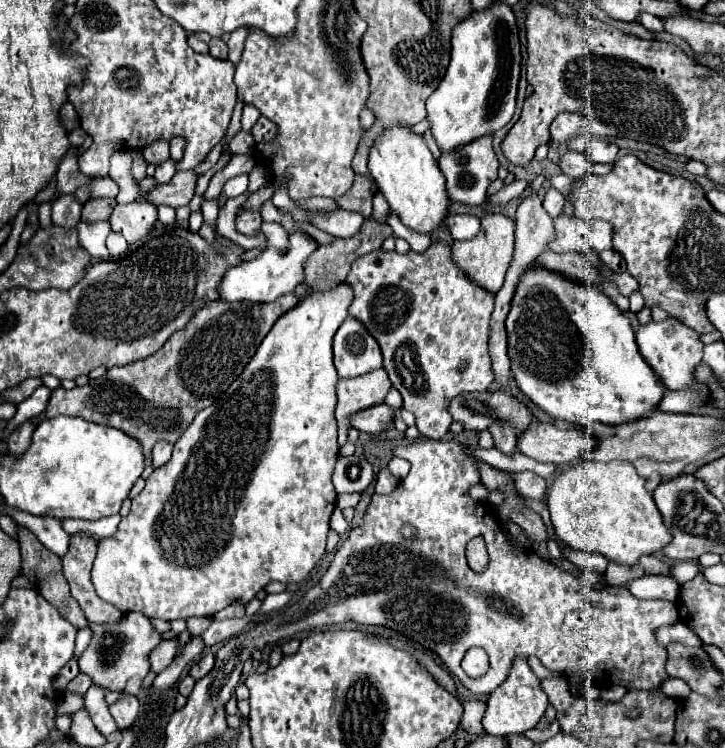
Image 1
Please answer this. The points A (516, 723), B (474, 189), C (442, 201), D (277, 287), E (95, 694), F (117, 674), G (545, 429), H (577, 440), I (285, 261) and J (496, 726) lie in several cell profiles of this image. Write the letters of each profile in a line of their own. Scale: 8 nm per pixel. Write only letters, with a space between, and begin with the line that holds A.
A J
B
C
D I
E
F
G H

